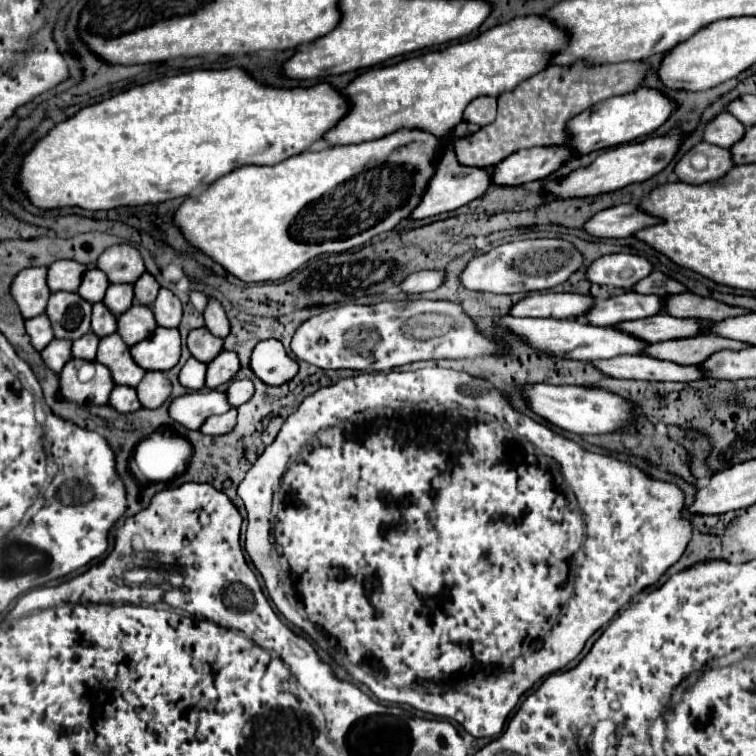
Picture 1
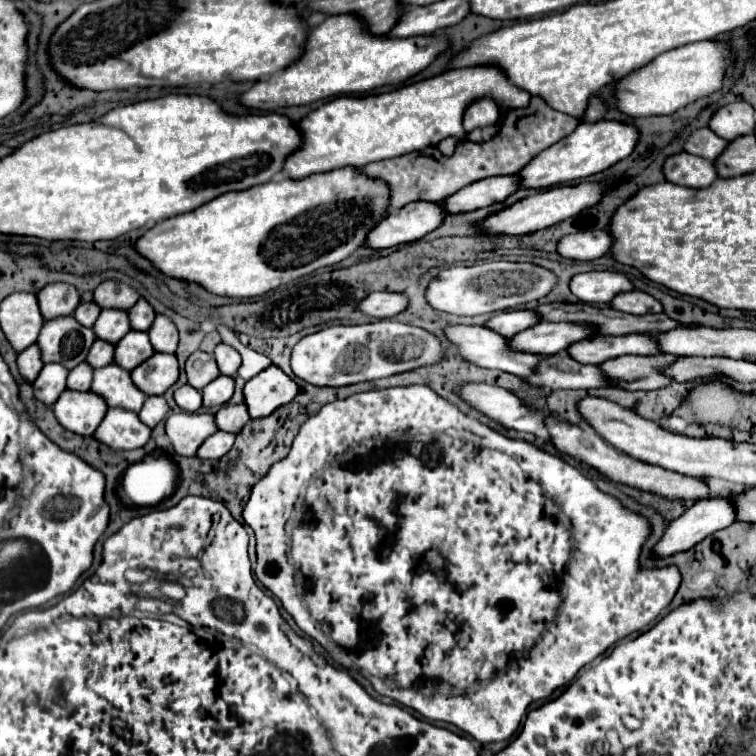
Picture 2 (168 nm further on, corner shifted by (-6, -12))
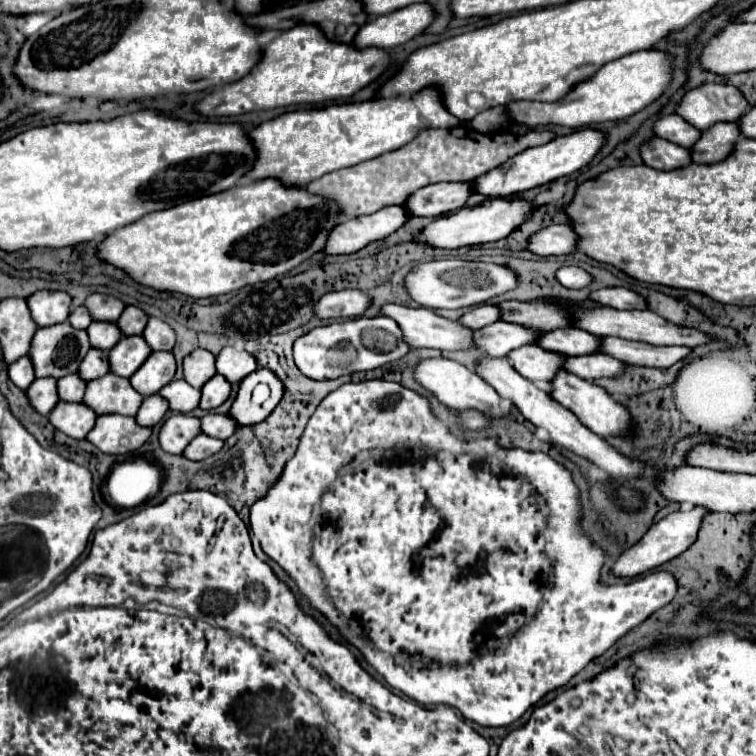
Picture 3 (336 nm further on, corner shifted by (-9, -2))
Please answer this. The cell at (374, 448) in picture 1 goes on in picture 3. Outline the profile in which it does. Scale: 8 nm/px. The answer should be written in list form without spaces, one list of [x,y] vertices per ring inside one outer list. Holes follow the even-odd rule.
[[[365,380],[359,382],[359,384],[343,384],[343,386],[339,386],[337,390],[333,390],[331,394],[327,394],[327,396],[323,398],[323,402],[317,406],[315,414],[309,418],[307,428],[305,428],[305,432],[303,432],[303,436],[301,436],[299,448],[297,448],[295,456],[293,456],[293,458],[287,462],[287,466],[283,468],[283,474],[279,476],[279,482],[275,482],[275,486],[271,486],[271,490],[265,494],[265,498],[261,498],[259,502],[255,502],[255,504],[251,506],[251,528],[253,528],[255,536],[259,538],[259,544],[261,544],[263,552],[265,552],[273,562],[277,562],[277,564],[293,578],[293,582],[297,584],[299,592],[307,598],[309,606],[313,606],[315,610],[319,610],[333,626],[337,626],[339,632],[341,632],[341,636],[343,636],[349,644],[353,644],[363,656],[365,656],[365,646],[373,646],[373,648],[377,648],[379,652],[387,654],[387,658],[381,658],[381,660],[387,660],[385,668],[375,668],[375,672],[379,672],[379,674],[383,676],[383,680],[385,680],[389,686],[401,690],[401,692],[407,694],[411,700],[415,700],[415,702],[419,702],[419,704],[423,704],[423,706],[437,706],[437,704],[453,706],[453,708],[457,708],[467,720],[473,720],[473,722],[477,722],[479,726],[493,726],[493,728],[497,728],[497,726],[509,726],[509,724],[513,724],[515,720],[519,720],[527,708],[531,708],[533,704],[537,704],[549,690],[555,690],[555,688],[559,688],[559,686],[565,686],[579,670],[583,670],[593,658],[597,658],[597,656],[601,656],[605,650],[609,650],[623,634],[627,634],[631,628],[639,626],[645,618],[649,618],[649,616],[651,616],[653,612],[657,612],[659,608],[667,606],[667,604],[673,600],[675,592],[677,592],[677,578],[675,578],[671,572],[657,570],[657,572],[649,572],[647,576],[637,578],[637,580],[633,580],[633,582],[629,582],[629,584],[603,584],[603,582],[601,582],[601,568],[603,568],[603,564],[605,564],[605,560],[607,560],[609,554],[607,554],[607,550],[603,550],[601,546],[597,546],[597,544],[591,540],[591,536],[583,530],[583,526],[581,526],[581,520],[583,520],[583,504],[581,504],[579,488],[577,488],[577,484],[575,484],[575,480],[573,480],[573,474],[571,474],[565,466],[561,466],[559,462],[551,460],[549,454],[545,454],[545,452],[529,452],[529,450],[523,450],[523,448],[502,448],[498,446],[492,438],[469,442],[456,436],[451,436],[450,430],[448,430],[449,434],[447,438],[444,439],[425,438],[423,444],[409,440],[409,428],[429,428],[429,426],[439,426],[439,436],[442,436],[441,426],[445,426],[445,424],[432,415],[429,400],[427,400],[425,396],[413,392],[413,390],[403,388],[403,386],[397,384],[397,382]]]

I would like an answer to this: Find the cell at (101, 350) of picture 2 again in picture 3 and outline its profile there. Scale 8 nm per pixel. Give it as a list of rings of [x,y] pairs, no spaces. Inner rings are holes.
[[[89,350],[85,360],[79,366],[79,374],[83,380],[93,380],[109,372],[109,362],[107,362],[107,352],[105,350]]]

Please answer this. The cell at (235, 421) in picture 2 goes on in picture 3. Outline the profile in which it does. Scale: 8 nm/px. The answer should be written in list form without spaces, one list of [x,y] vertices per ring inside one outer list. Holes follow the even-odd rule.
[[[209,412],[209,414],[205,414],[201,418],[201,432],[203,434],[211,434],[213,438],[227,440],[231,434],[235,434],[237,428],[239,428],[239,424],[231,418],[231,414]]]

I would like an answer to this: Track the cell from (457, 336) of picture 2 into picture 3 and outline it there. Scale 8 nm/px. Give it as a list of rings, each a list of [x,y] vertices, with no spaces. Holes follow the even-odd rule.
[[[385,304],[381,308],[381,314],[393,318],[399,322],[399,328],[403,330],[405,342],[411,348],[439,348],[439,350],[469,350],[477,348],[475,346],[475,332],[467,326],[463,326],[459,320],[449,320],[443,316],[437,316],[433,310],[427,308],[409,308],[409,306],[399,306],[399,304]]]

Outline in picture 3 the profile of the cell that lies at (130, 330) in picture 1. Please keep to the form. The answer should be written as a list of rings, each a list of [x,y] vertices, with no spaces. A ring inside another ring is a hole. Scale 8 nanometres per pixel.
[[[123,336],[111,350],[109,350],[109,364],[111,372],[129,378],[151,354],[151,348],[147,342],[143,342],[143,336]]]

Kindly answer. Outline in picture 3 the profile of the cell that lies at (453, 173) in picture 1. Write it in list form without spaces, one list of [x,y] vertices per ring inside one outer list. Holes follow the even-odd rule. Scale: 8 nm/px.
[[[387,206],[375,214],[351,218],[331,232],[331,238],[327,240],[323,252],[353,254],[371,242],[383,240],[411,220],[411,216],[405,212],[405,206]]]

